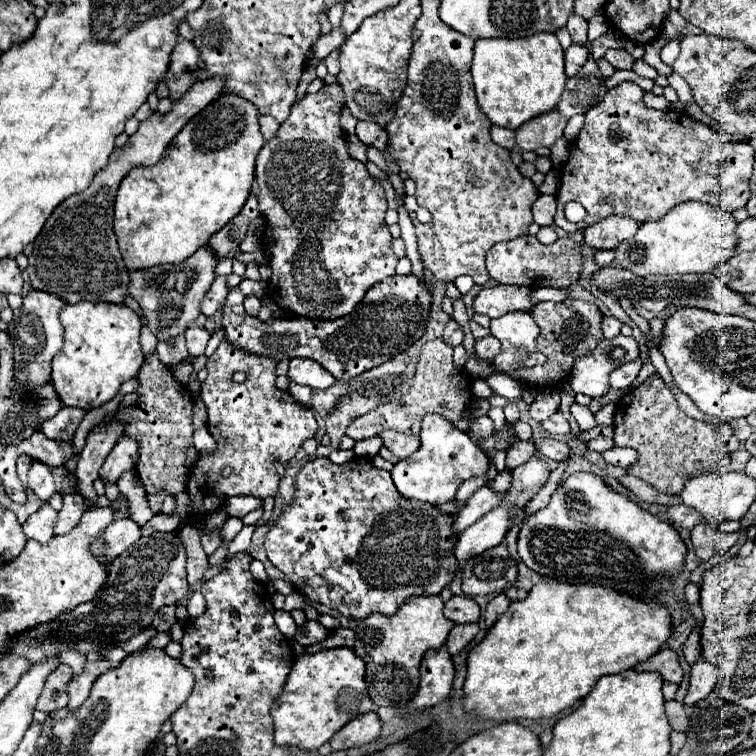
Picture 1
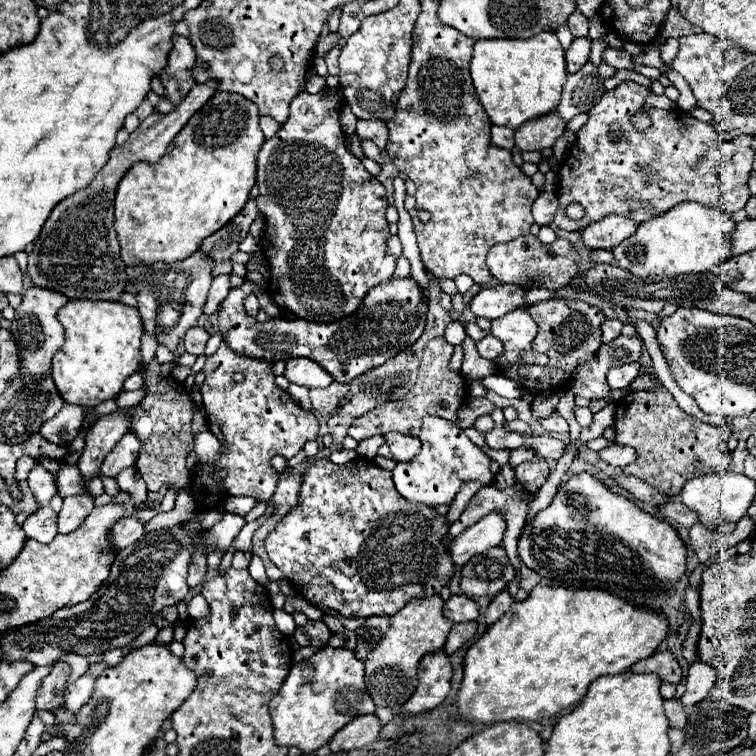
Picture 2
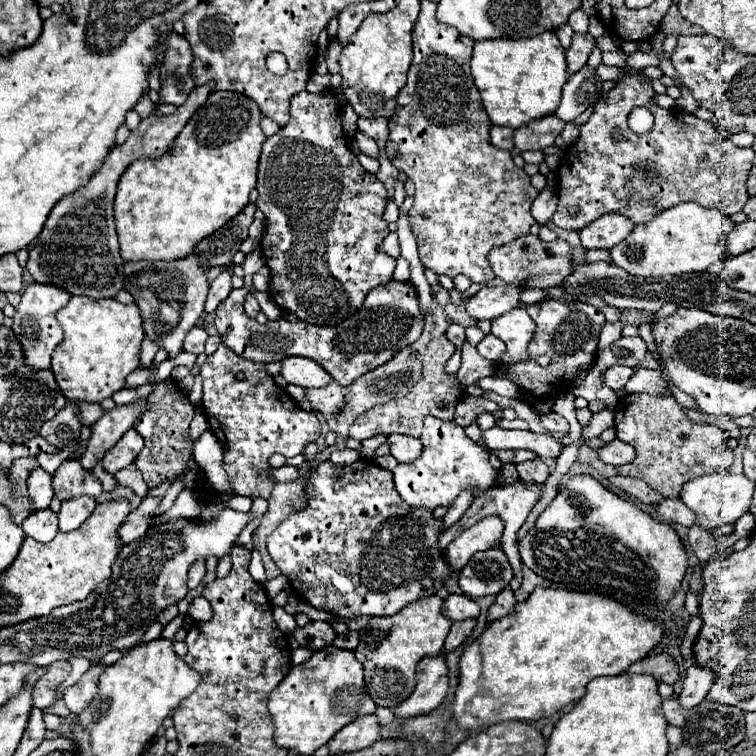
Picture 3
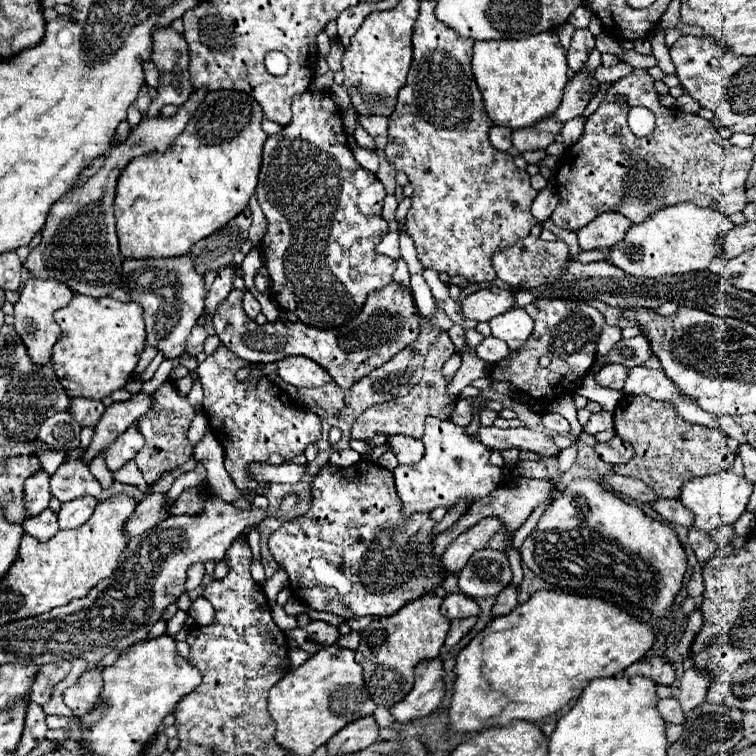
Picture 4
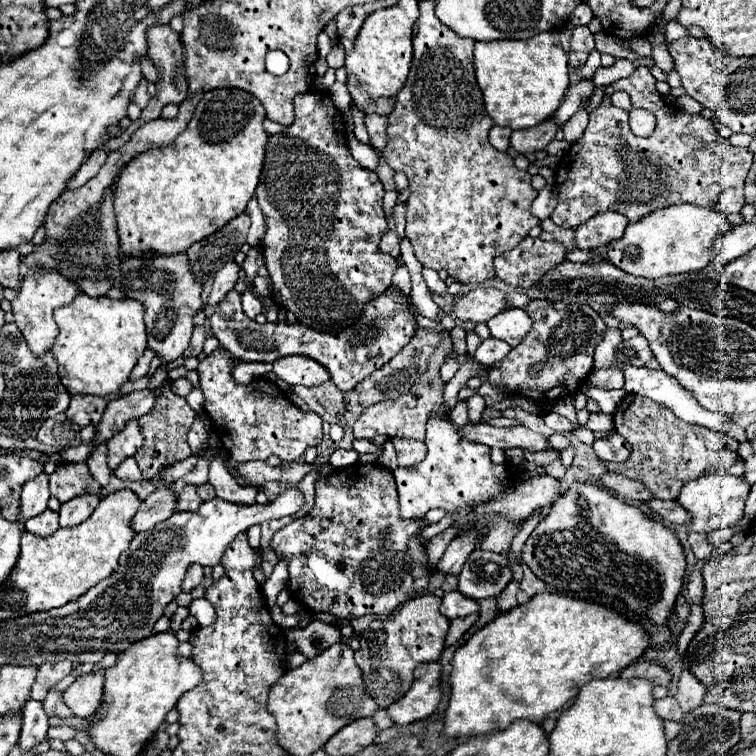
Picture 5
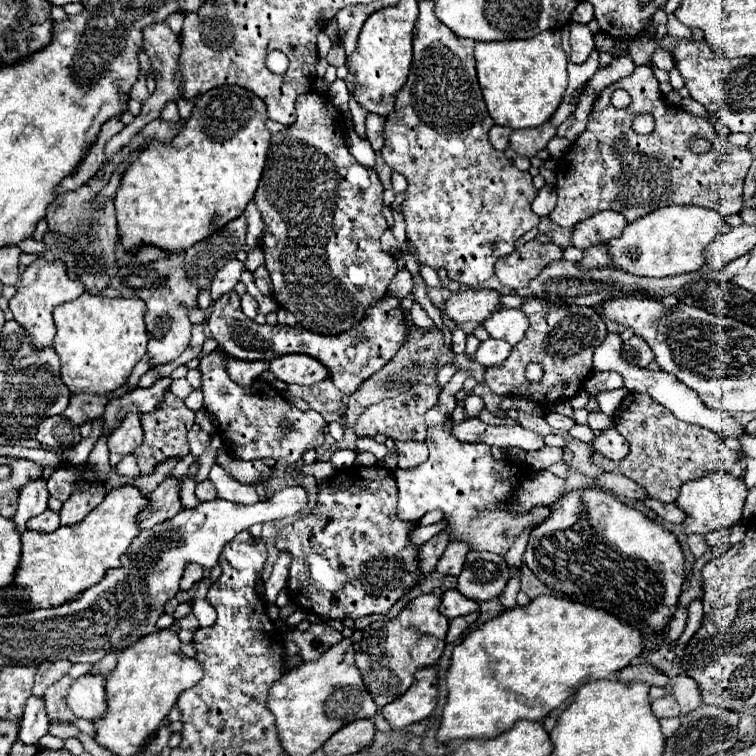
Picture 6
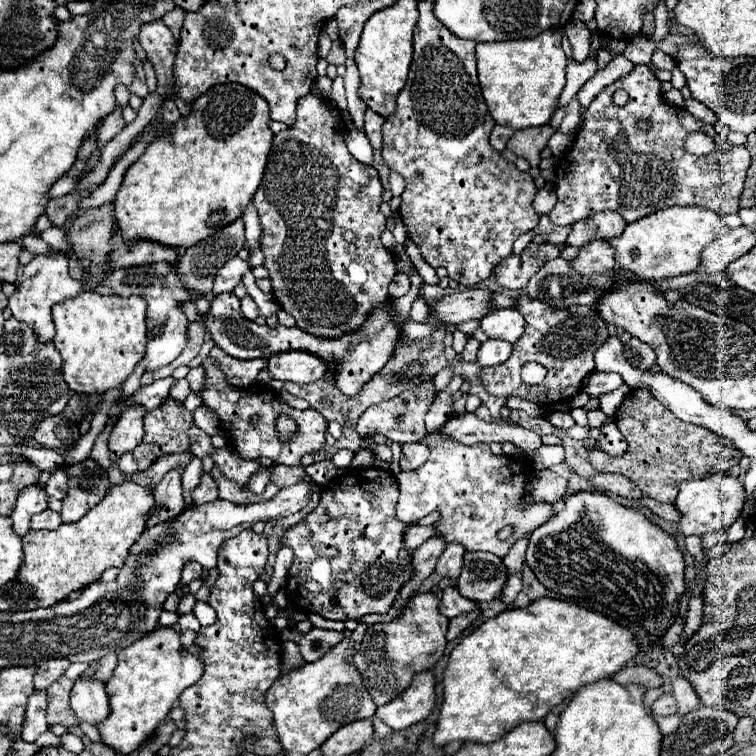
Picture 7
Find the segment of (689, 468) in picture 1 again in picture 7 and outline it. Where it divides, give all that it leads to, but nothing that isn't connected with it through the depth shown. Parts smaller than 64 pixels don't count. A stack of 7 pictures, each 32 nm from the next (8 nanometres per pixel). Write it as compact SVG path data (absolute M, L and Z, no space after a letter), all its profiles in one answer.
M632 390L616 412L616 424L628 442L626 454L612 458L608 454L590 454L588 460L598 472L622 474L636 484L636 488L660 502L672 502L678 494L678 484L688 478L706 478L710 474L728 472L742 458L742 452L724 446L720 436L696 424L682 422L658 402L648 390Z

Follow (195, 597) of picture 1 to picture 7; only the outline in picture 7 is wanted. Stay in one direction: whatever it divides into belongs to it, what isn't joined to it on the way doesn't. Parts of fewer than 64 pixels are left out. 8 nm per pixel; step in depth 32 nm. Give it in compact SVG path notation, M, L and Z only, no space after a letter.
M197 601L194 606L194 616L200 620L202 626L210 626L216 620L216 612L208 602Z

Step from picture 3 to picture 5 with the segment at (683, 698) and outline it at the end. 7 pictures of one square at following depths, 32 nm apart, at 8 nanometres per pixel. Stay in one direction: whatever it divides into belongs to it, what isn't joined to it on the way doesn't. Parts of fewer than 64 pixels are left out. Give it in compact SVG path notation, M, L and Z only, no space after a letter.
M688 670L682 672L676 684L676 694L674 698L678 700L682 712L690 712L702 704L704 698L704 686L696 680L696 676L690 676Z

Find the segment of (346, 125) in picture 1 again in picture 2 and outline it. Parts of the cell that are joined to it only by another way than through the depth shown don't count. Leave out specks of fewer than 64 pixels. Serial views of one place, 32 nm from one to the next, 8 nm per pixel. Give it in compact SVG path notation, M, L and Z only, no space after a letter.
M348 106L342 108L342 118L340 118L340 124L342 124L342 130L346 135L355 133L356 130L356 116L352 114L352 110Z

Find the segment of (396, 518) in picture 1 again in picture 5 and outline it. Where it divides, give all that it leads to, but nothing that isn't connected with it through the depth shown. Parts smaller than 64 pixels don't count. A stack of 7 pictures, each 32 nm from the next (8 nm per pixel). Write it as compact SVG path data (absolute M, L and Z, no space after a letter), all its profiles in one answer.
M354 464L316 480L314 508L306 516L280 528L272 538L272 548L278 556L288 560L290 598L308 612L324 612L340 620L352 620L366 614L388 616L400 602L430 582L432 572L426 566L424 544L418 540L418 532L424 526L424 518L400 520L398 492L390 470L374 464Z

